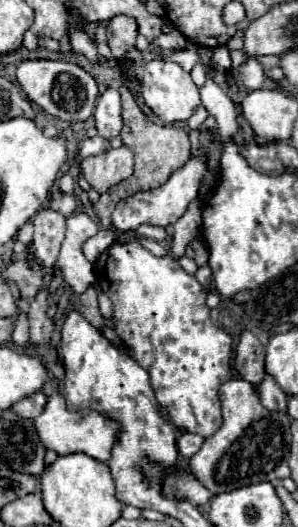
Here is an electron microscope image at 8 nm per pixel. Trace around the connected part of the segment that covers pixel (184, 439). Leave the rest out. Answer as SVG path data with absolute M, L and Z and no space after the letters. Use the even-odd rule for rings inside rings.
M182 432L182 434L178 436L178 440L176 440L176 444L178 444L178 452L180 452L184 458L194 456L194 454L200 450L200 444L202 444L202 442L204 442L202 436L198 436L198 434L190 434L190 432Z

